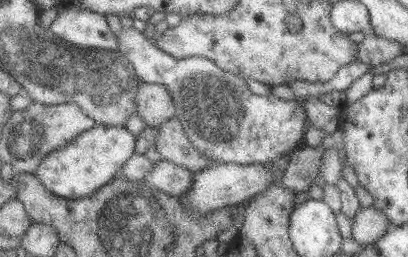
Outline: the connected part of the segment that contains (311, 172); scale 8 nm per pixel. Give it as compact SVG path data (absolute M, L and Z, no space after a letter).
M321 145L293 150L287 155L288 165L282 173L279 183L292 191L308 191L315 178L320 178L322 153L326 150Z

